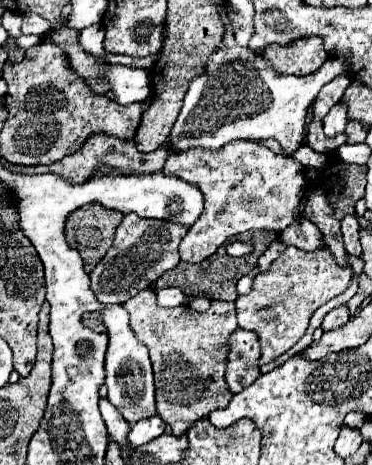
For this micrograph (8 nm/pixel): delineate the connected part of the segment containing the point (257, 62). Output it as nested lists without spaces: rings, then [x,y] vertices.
[[[227,26],[223,46],[209,58],[205,72],[191,82],[165,144],[171,148],[171,154],[179,154],[193,148],[215,152],[233,140],[275,138],[287,156],[291,156],[303,144],[307,108],[327,82],[345,74],[345,68],[345,60],[327,60],[309,76],[279,76],[259,54],[239,46],[231,26]]]

